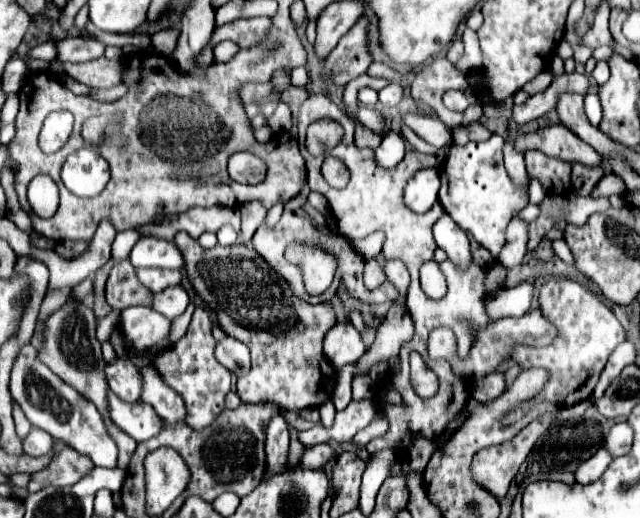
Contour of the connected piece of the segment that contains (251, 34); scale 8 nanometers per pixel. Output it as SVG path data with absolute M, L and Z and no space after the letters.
M251 17L251 19L237 19L237 21L231 21L231 23L225 23L225 25L215 29L213 39L207 45L205 53L199 57L199 61L201 61L201 65L203 63L209 65L211 63L211 49L223 39L231 39L233 43L239 43L241 49L255 47L267 37L269 29L271 29L269 17Z

